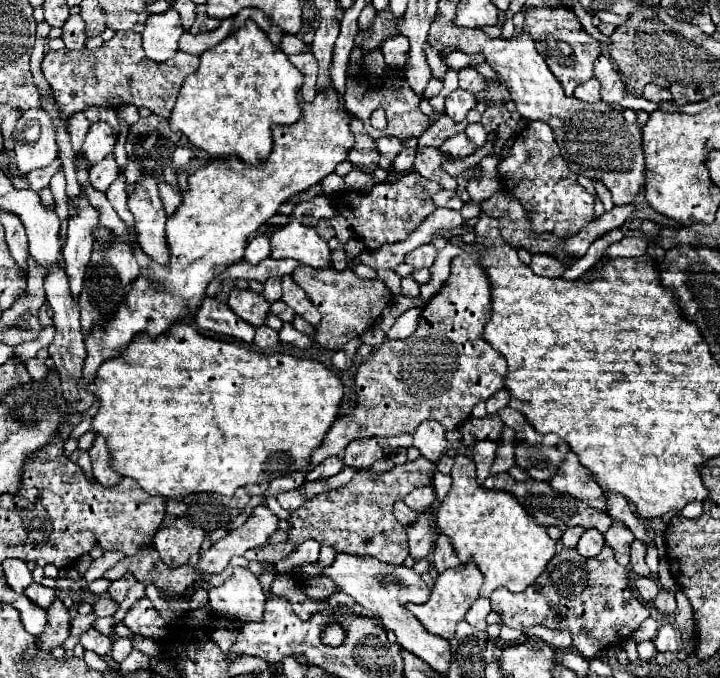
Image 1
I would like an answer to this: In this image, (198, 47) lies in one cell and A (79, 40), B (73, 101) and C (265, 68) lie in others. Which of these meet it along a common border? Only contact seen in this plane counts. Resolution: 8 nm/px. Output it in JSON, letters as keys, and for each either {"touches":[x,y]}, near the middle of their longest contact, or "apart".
{"A":"apart","B":{"touches":[188,52]},"C":{"touches":[216,45]}}

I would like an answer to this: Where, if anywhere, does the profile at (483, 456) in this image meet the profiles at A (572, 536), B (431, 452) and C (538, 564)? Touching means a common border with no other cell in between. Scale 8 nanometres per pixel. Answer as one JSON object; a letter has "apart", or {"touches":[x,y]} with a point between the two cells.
{"A":"apart","B":"apart","C":{"touches":[475,472]}}

